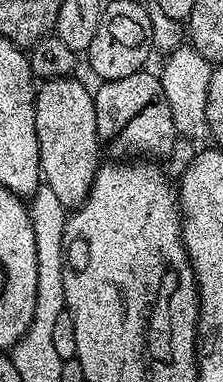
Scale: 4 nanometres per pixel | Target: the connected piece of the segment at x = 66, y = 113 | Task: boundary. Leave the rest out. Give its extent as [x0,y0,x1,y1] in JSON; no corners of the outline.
[35,76,101,210]

